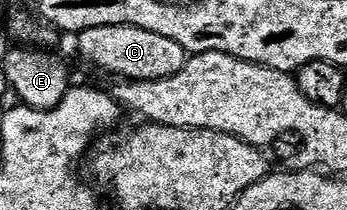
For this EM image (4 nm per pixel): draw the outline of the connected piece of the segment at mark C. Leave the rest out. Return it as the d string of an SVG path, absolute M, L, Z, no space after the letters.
M98 26L83 33L81 40L84 40L80 44L81 54L94 67L120 80L157 80L173 76L182 70L186 59L186 53L178 42L170 42L170 38L162 38L162 34L150 34L150 30Z

